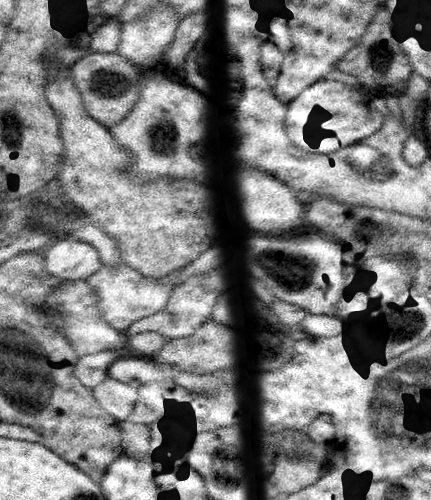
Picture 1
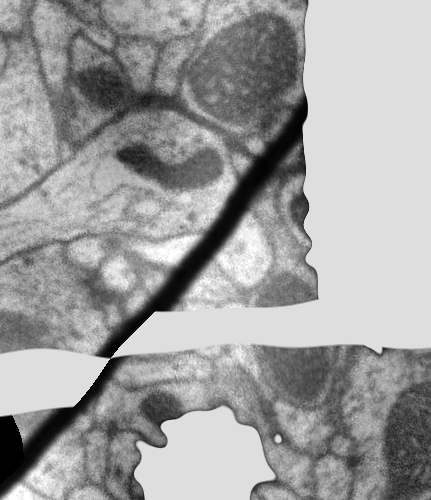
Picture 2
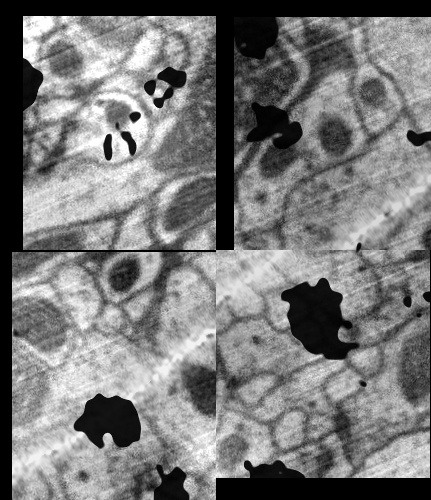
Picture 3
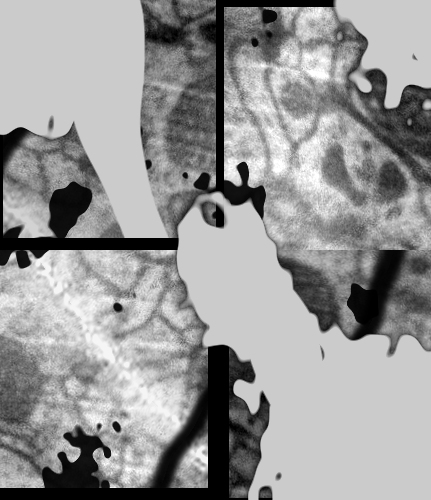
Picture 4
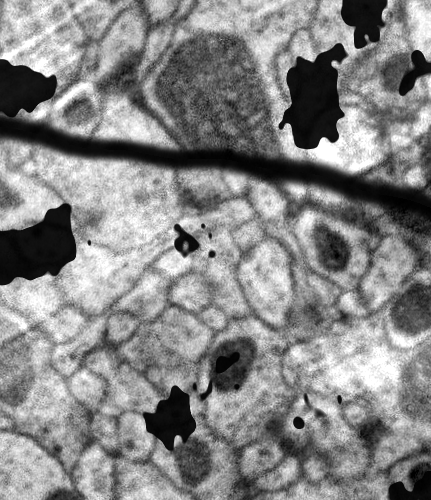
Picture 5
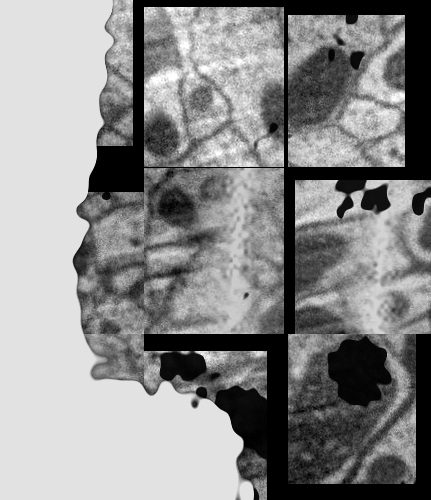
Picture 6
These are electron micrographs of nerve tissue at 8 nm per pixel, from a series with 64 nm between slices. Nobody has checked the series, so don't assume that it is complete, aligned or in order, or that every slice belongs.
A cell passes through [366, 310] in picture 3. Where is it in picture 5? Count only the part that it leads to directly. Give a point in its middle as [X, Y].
[93, 276]

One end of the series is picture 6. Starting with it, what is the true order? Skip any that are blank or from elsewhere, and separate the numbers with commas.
6, 3, 5, 1, 4, 2

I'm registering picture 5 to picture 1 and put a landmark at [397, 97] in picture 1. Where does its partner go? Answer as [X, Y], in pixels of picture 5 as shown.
[411, 121]

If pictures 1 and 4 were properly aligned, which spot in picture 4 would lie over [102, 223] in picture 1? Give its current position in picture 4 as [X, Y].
[281, 239]

